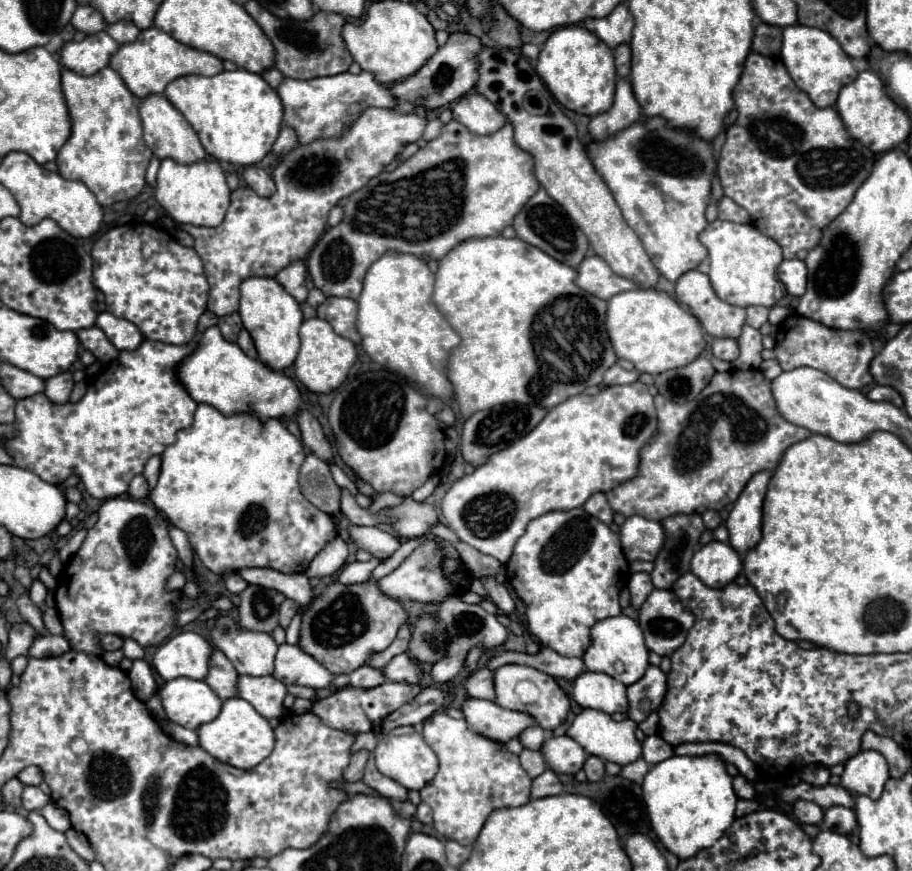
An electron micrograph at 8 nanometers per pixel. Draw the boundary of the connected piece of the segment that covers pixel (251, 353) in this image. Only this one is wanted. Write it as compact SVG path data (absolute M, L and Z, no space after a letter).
M242 329L242 333L238 335L238 347L248 355L248 357L256 357L256 347L254 347L254 343L252 343L252 337L250 337L250 333L246 331L246 329Z

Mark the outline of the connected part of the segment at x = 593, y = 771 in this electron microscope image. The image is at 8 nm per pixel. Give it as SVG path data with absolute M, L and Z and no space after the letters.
M588 757L584 763L584 771L588 781L600 781L604 777L604 761L600 757Z

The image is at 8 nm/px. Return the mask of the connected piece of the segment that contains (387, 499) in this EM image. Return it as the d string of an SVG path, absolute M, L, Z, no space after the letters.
M380 493L380 495L374 499L374 503L372 503L372 507L370 507L370 513L376 513L376 511L386 509L386 507L396 507L396 505L400 505L404 499L406 499L406 497L402 497L402 495Z

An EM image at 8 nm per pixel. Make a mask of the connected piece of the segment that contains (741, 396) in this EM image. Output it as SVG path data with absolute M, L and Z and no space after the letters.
M748 369L716 373L710 385L688 403L674 403L656 395L658 435L642 449L638 475L606 493L612 511L624 517L640 515L652 521L662 521L680 513L704 513L708 509L720 511L728 503L734 503L754 473L762 469L774 471L790 445L812 435L808 429L788 423L778 413L770 385L772 381L766 379L760 369Z

